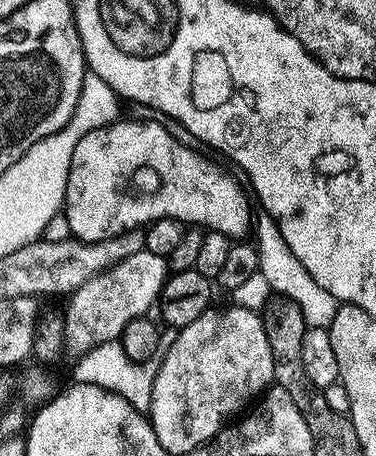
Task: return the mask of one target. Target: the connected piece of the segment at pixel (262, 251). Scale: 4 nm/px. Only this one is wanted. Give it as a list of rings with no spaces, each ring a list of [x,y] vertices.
[[[264,212],[257,214],[256,233],[257,229],[256,244],[260,277],[263,277],[275,289],[273,291],[275,294],[288,298],[300,309],[307,329],[330,329],[336,319],[336,311],[340,304],[338,300],[328,291],[324,291],[324,287],[320,287],[320,283],[316,283],[316,279],[312,279],[312,275],[308,275],[308,271],[304,271],[300,259],[296,259],[296,255],[292,255],[292,251],[280,235],[277,225],[268,214]]]

